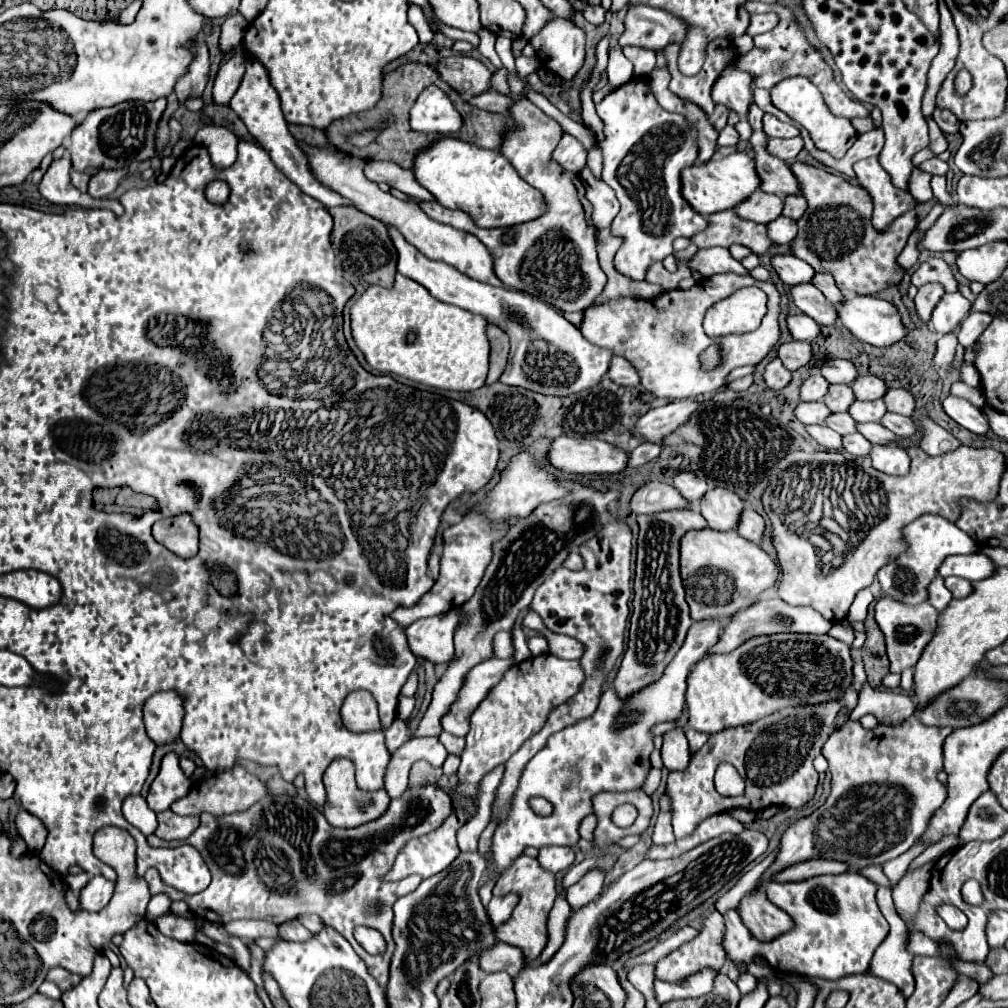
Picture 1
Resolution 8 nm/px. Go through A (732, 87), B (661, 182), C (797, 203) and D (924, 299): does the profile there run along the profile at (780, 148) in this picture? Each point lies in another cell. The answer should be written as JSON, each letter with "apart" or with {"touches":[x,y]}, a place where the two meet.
{"A":"apart","B":"apart","C":"apart","D":"apart"}

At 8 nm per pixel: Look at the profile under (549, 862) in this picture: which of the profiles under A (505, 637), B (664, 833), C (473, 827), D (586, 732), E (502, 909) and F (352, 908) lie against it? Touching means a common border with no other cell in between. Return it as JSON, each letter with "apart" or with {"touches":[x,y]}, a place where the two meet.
{"A":"apart","B":"apart","C":"apart","D":{"touches":[557,845]},"E":"apart","F":"apart"}

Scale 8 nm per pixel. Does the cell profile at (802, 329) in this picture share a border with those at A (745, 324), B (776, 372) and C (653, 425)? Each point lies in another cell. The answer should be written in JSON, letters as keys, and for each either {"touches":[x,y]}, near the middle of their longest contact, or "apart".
{"A":"apart","B":"apart","C":"apart"}

